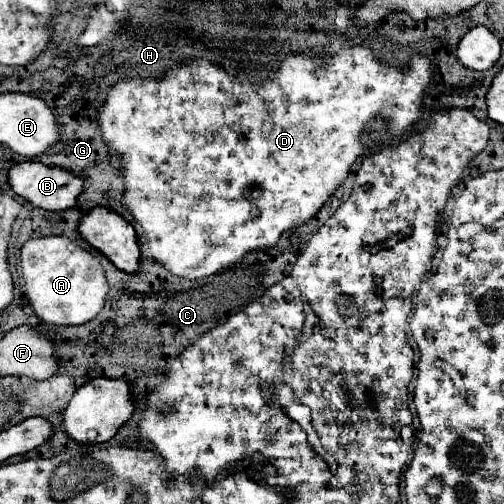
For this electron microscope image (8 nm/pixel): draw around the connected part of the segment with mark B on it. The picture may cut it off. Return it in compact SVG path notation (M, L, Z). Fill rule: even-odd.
M33 160L23 162L23 164L15 164L9 170L9 184L11 184L15 194L29 200L37 208L51 210L51 212L73 208L77 204L79 194L83 192L83 178L81 176L77 176L71 170L65 170L65 168L45 166L41 162L33 162Z

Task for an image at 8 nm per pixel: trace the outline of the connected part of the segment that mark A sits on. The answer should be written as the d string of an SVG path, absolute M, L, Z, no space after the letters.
M45 236L25 242L21 248L21 272L25 294L35 314L57 326L79 326L91 322L107 298L107 280L99 260L67 236Z

